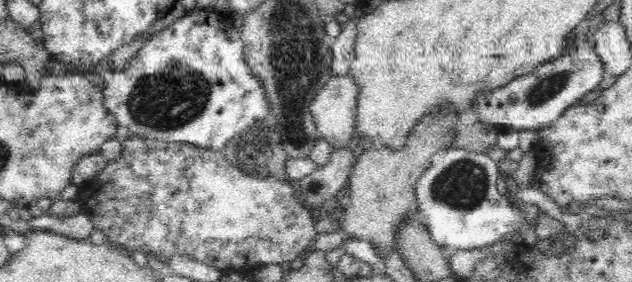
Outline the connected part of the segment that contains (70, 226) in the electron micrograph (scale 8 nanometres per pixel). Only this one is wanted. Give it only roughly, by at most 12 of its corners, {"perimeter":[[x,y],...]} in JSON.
{"perimeter":[[42,212],[29,227],[85,239],[94,230],[90,213],[58,216]]}

